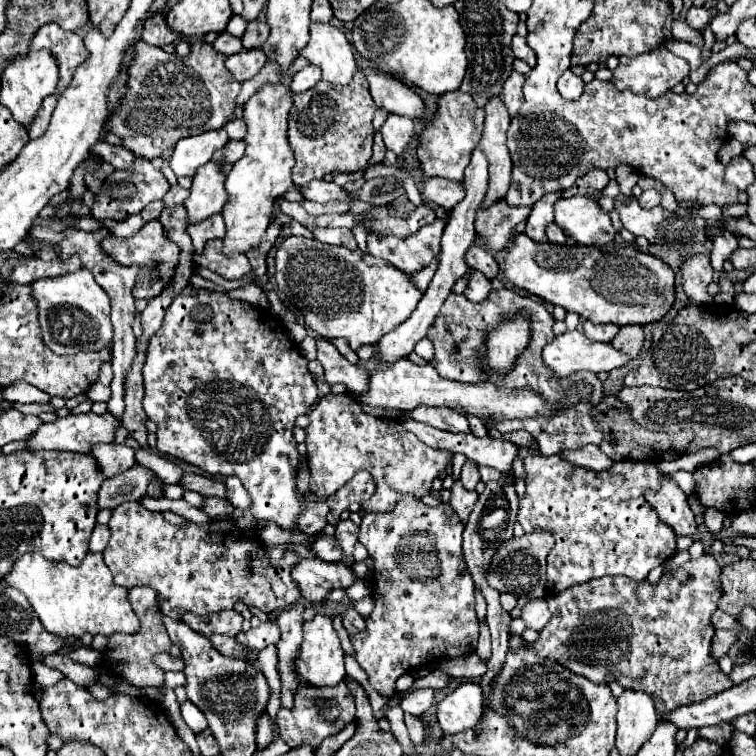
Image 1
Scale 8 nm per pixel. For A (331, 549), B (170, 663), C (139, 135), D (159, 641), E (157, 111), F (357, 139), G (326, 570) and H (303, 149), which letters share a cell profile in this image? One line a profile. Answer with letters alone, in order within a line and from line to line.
A
B
C E
D
F H
G

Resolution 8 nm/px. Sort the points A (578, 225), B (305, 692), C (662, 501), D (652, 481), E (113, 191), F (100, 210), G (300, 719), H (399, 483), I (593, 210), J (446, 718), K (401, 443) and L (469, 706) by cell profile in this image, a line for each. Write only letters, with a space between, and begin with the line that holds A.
A I
B G
C
D
E F
H K
J L

